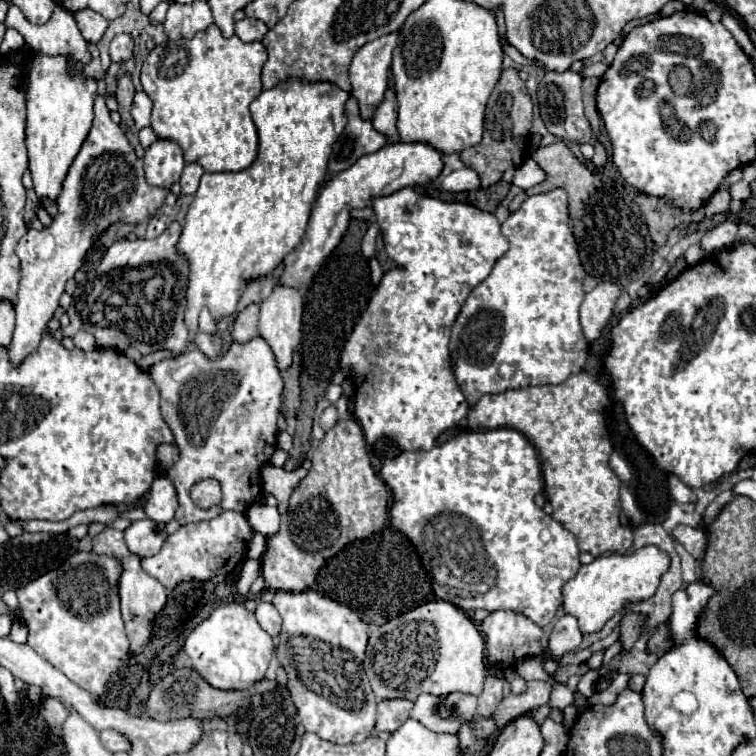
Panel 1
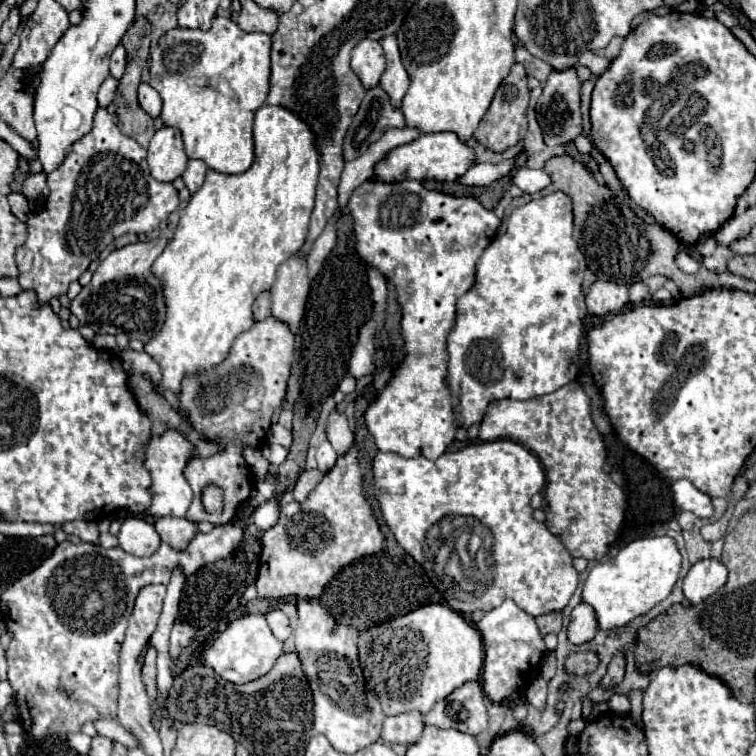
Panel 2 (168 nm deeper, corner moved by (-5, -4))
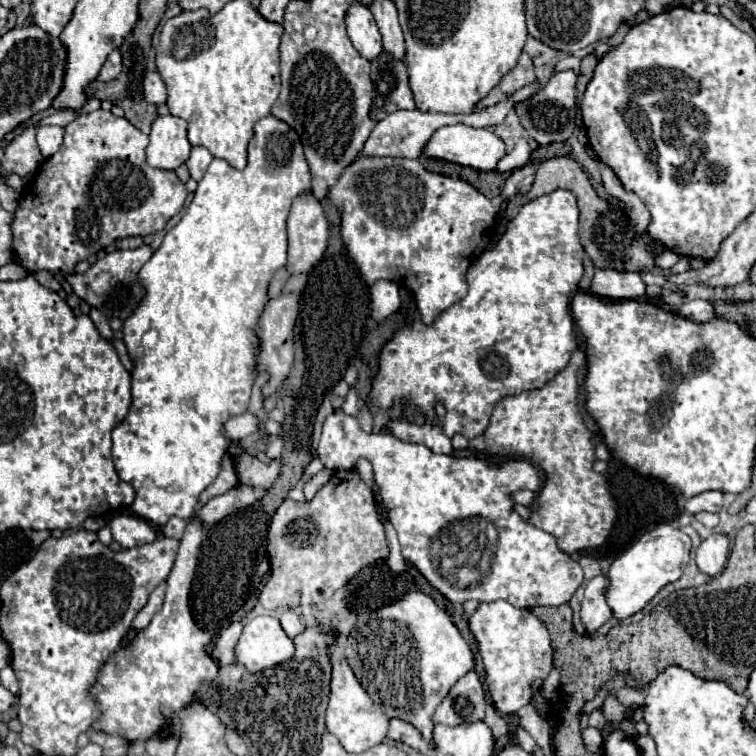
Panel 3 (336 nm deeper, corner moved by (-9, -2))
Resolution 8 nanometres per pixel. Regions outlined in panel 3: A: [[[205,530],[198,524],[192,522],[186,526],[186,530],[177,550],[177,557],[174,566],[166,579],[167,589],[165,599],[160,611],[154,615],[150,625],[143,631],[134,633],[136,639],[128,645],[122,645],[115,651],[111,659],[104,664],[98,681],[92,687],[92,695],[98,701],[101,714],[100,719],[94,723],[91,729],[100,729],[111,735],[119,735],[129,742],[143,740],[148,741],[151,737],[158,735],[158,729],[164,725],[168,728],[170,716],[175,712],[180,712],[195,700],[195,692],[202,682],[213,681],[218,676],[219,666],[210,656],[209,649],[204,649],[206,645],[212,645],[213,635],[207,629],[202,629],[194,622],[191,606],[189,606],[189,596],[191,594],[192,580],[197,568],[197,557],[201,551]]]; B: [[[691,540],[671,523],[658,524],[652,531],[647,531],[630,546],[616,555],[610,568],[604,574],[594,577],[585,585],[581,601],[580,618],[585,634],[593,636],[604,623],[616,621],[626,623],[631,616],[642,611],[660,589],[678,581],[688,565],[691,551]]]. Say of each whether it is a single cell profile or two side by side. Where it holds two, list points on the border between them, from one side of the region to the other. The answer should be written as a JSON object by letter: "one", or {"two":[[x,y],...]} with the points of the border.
{"A":"one","B":{"two":[[605,574],[607,582],[603,589],[603,595],[613,618]]}}

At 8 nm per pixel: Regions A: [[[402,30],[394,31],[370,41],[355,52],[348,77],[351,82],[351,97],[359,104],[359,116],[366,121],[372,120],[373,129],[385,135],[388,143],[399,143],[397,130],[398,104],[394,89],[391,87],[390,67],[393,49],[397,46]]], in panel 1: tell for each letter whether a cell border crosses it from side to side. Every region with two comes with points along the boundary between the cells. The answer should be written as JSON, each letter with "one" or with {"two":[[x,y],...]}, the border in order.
{"A":{"two":[[390,87],[386,90],[382,101],[374,110],[372,119]]}}

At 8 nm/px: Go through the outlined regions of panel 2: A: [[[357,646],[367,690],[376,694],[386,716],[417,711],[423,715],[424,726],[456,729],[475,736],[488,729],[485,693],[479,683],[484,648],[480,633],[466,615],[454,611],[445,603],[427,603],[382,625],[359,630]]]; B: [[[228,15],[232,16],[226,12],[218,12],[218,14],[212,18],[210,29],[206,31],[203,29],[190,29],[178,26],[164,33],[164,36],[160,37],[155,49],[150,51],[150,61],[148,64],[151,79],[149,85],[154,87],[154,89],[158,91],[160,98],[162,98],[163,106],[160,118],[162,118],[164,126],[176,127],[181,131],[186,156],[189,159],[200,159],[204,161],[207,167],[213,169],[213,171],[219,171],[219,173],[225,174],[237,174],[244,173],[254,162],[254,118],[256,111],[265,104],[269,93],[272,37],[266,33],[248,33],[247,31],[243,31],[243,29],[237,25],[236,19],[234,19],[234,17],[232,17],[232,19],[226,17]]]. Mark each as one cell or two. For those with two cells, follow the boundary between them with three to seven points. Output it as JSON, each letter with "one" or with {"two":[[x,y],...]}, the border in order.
{"A":{"two":[[478,680],[468,680],[454,688],[423,716]]},"B":"one"}

